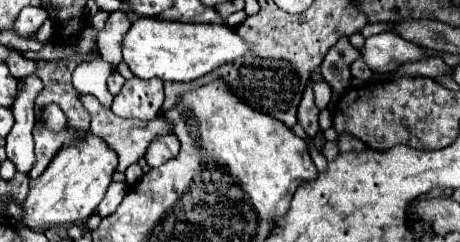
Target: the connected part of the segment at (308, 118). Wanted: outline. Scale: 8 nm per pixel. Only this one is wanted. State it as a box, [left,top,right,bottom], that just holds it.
[297,85,319,137]

